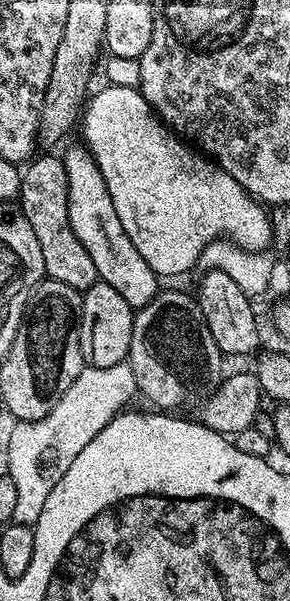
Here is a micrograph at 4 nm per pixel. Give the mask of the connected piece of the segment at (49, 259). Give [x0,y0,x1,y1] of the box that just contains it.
[19,154,99,294]

